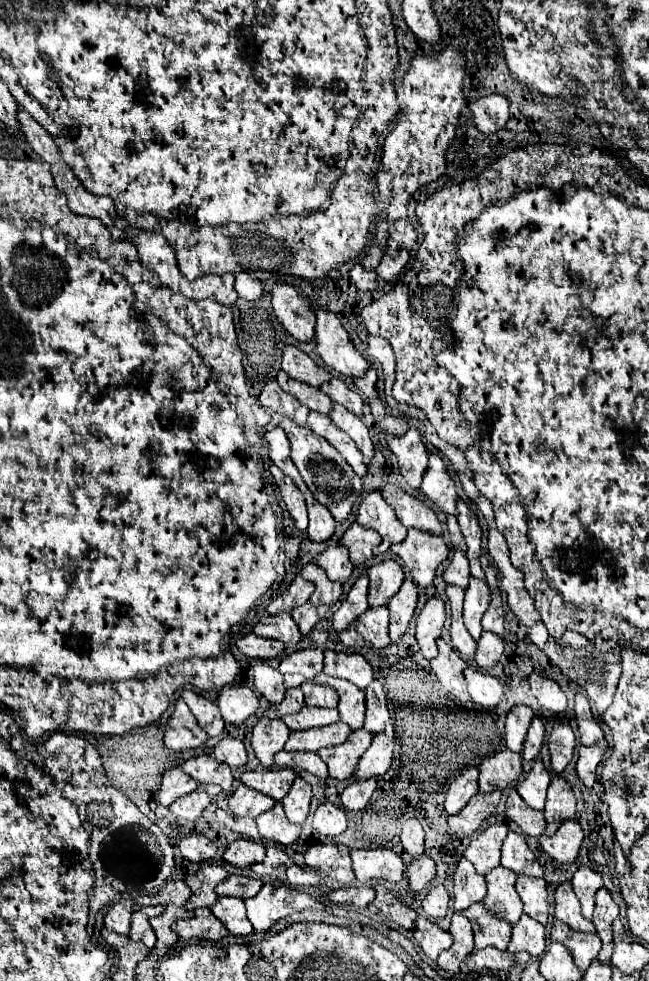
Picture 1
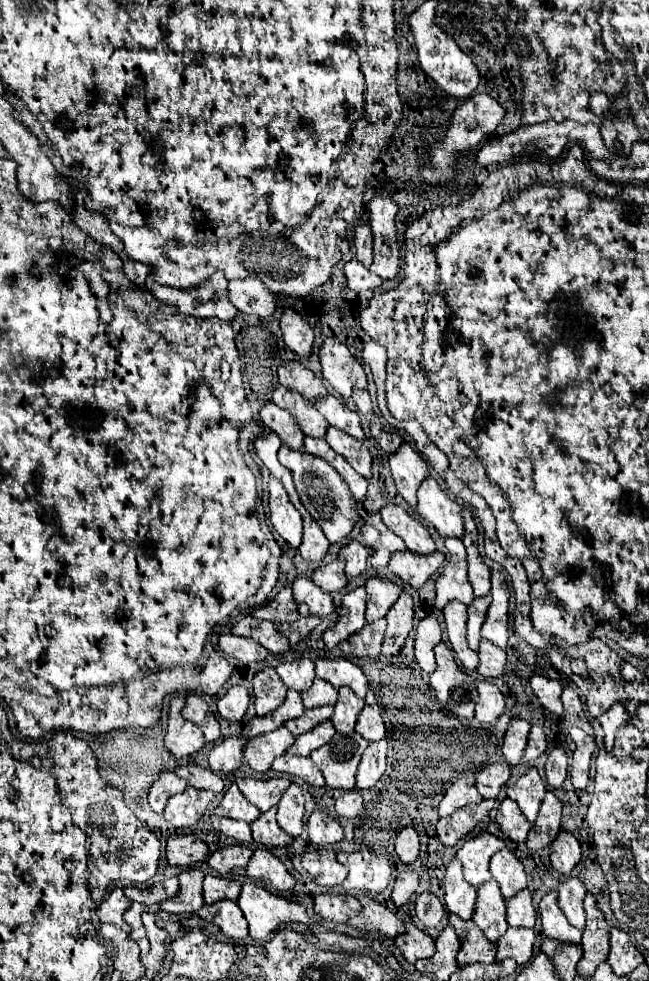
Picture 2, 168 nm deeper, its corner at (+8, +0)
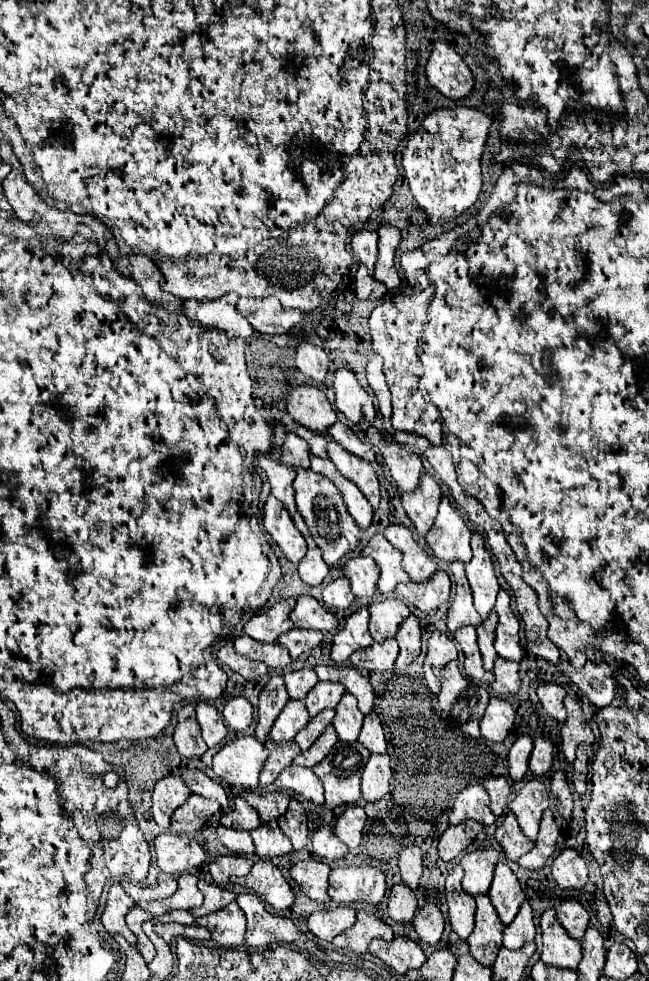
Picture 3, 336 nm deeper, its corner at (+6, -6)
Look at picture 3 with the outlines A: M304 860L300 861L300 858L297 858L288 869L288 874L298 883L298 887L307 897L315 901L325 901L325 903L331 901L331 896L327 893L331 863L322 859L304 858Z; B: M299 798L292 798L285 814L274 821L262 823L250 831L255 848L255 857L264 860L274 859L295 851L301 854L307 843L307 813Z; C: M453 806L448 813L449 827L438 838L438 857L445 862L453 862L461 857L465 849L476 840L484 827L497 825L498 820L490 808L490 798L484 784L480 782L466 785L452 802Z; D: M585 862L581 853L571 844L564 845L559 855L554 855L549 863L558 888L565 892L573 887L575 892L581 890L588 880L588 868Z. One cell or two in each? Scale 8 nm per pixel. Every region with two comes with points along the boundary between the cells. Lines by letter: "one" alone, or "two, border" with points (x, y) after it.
A: one
B: two, border (276, 820), (278, 828), (289, 839), (294, 850)
C: two, border (450, 825), (458, 824), (462, 820), (471, 819), (486, 826)
D: one

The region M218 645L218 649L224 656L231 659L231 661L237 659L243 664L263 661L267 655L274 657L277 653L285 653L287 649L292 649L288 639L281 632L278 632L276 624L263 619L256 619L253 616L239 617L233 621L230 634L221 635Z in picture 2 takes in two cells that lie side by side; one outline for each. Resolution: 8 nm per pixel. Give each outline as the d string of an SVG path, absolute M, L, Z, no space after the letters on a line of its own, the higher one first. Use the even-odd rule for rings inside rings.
M253 616L239 617L233 621L230 634L259 642L260 646L265 647L273 657L277 653L285 653L287 649L292 649L288 639L278 632L276 624Z
M224 634L218 642L218 649L227 658L240 663L253 663L263 661L269 652L265 647L260 646L259 642L254 642L251 638L239 638L237 635Z

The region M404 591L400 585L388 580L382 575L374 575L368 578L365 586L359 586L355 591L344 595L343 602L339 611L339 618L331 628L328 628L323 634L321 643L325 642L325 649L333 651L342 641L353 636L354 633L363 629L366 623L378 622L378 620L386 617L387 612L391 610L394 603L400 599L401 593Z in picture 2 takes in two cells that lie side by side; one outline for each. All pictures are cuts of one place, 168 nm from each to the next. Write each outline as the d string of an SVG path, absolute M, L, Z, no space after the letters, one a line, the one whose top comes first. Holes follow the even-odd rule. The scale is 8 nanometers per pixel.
M374 575L365 583L367 623L378 622L386 617L394 603L400 599L402 591L400 585L388 580L382 575Z
M359 586L355 591L347 593L342 598L343 602L339 611L339 618L331 628L328 628L323 634L321 643L325 642L325 649L333 651L342 641L353 636L354 633L363 629L367 623L365 619L366 612L366 590Z

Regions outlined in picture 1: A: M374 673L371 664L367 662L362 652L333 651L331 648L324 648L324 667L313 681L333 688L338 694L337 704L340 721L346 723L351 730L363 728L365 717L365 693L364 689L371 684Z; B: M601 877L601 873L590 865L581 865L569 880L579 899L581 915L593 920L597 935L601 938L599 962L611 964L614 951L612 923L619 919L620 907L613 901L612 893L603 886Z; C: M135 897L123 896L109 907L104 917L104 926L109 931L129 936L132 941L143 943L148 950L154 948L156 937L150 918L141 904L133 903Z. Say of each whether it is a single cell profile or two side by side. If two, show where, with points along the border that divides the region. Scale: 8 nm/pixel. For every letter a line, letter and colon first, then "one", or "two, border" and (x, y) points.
A: two, border (322, 671), (331, 676), (345, 678), (363, 690)
B: two, border (603, 887), (595, 893), (592, 919)
C: two, border (141, 907), (132, 913), (128, 935)

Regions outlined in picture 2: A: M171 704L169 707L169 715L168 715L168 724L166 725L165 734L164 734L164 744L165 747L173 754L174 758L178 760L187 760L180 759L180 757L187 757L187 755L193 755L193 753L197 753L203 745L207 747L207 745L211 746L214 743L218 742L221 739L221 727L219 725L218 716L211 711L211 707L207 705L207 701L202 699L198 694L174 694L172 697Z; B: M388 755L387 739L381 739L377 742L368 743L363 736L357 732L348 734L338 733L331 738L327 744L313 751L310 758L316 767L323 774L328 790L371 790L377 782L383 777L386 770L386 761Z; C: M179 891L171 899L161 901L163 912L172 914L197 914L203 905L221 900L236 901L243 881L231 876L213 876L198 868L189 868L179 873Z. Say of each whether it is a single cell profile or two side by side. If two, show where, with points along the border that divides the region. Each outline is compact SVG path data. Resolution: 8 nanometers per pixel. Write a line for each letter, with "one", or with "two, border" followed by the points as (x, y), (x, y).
A: two, border (187, 695), (181, 714), (202, 732), (207, 744)
B: two, border (370, 743), (362, 752), (357, 765), (355, 776), (356, 789)
C: two, border (205, 875), (202, 881), (203, 900), (205, 903)

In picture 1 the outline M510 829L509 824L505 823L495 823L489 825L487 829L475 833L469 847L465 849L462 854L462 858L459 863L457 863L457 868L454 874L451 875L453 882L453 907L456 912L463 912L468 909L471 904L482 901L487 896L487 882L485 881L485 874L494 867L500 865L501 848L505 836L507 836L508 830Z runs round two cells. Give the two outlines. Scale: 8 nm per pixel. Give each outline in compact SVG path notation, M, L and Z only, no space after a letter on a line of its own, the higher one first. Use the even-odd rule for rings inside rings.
M498 822L473 835L462 856L471 861L479 875L485 876L500 865L501 848L509 829L509 824Z
M465 856L457 863L454 874L451 875L453 882L453 907L456 912L463 912L471 904L482 901L487 896L487 882L484 876L477 873Z

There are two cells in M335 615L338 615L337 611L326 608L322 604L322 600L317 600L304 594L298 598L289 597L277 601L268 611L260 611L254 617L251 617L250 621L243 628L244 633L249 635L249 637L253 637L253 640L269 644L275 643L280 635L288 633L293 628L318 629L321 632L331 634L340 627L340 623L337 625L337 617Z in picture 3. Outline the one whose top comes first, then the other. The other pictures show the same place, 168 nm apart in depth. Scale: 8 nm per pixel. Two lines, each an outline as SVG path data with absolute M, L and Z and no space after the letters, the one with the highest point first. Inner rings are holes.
M307 594L296 598L294 609L291 610L290 618L298 629L315 629L331 634L340 627L337 625L337 611L330 610L317 600Z
M295 597L281 599L268 611L260 611L243 627L244 633L253 640L266 644L275 643L277 638L295 628L290 613L296 604Z

